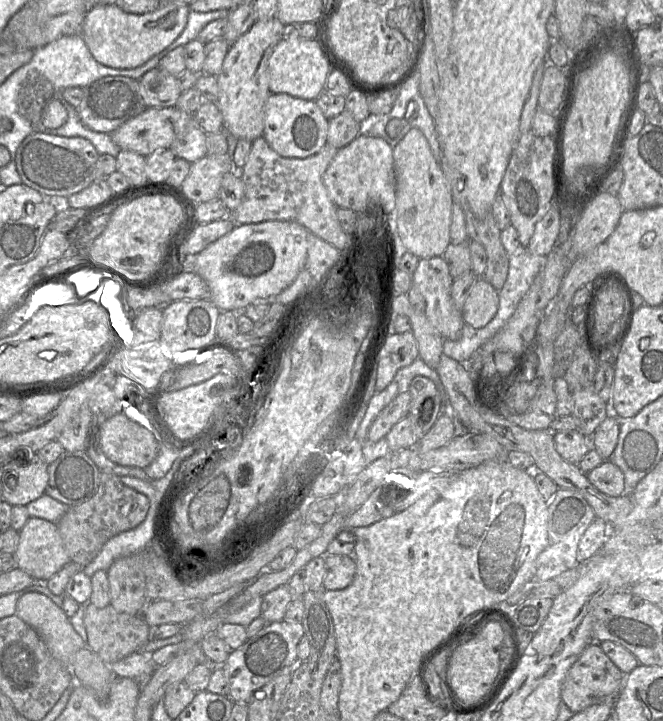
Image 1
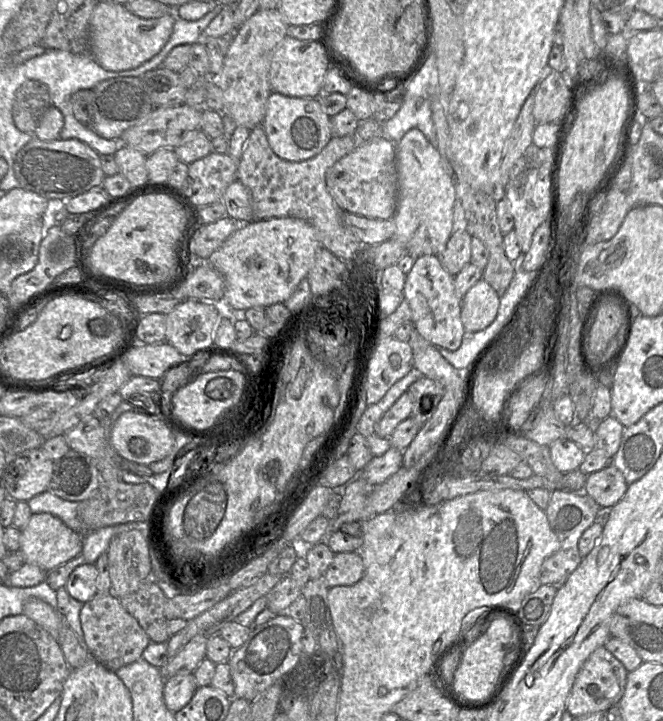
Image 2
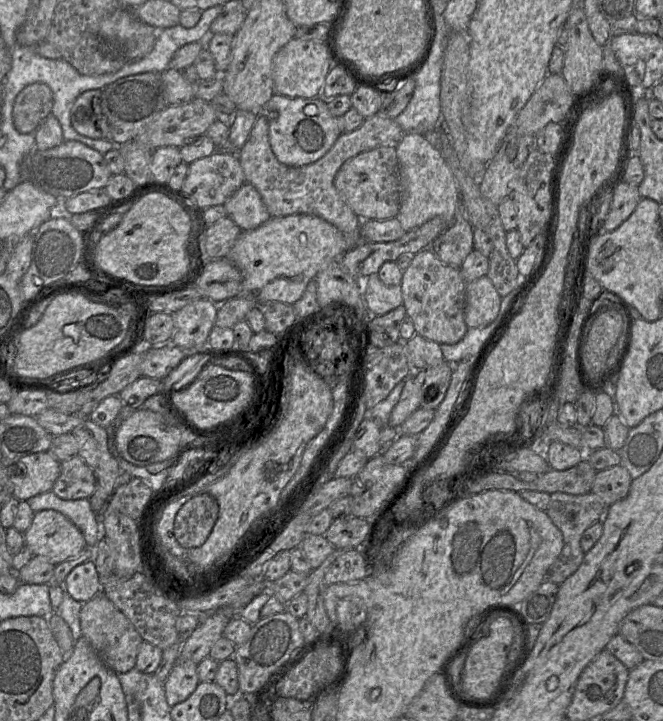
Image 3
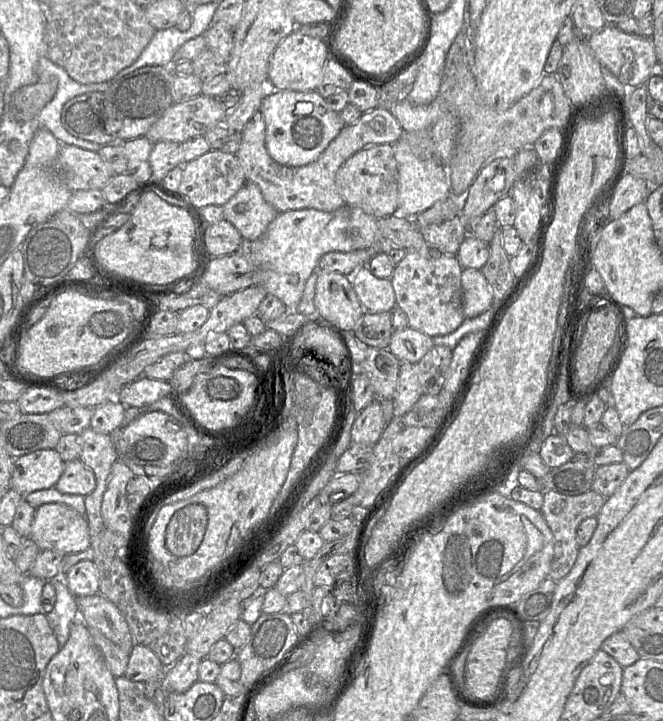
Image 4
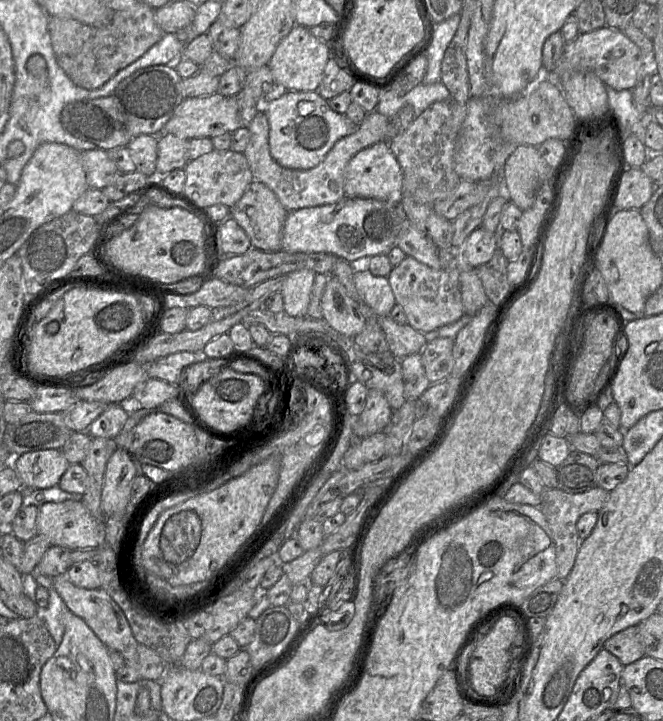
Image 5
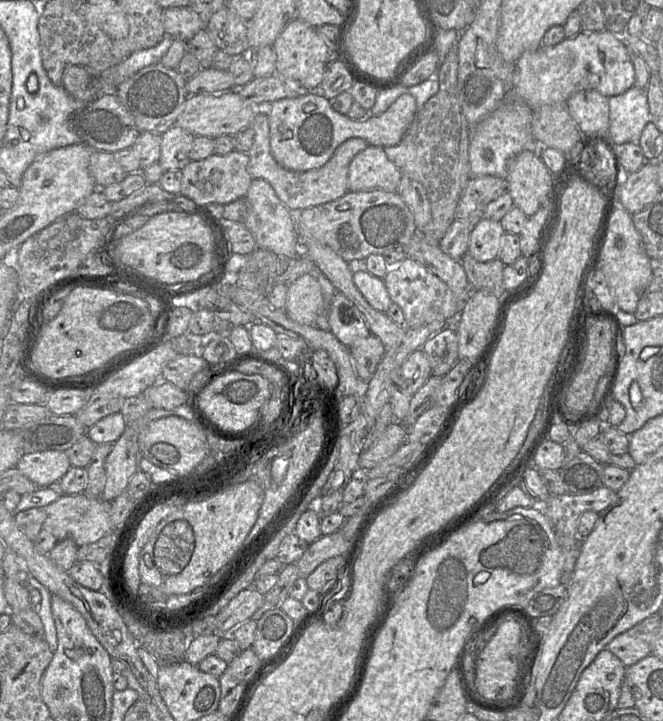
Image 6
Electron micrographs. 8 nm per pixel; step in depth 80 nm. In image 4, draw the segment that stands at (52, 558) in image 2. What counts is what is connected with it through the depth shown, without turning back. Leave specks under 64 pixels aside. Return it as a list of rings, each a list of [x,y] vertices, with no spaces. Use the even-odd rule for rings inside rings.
[[[61,503],[43,504],[36,509],[29,537],[41,551],[52,550],[64,555],[79,553],[91,547],[91,537],[86,517]]]

